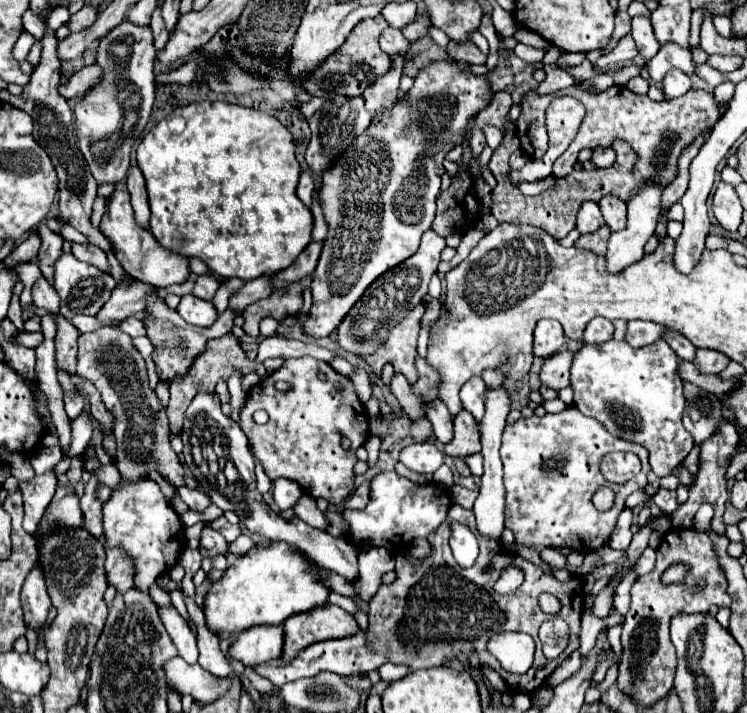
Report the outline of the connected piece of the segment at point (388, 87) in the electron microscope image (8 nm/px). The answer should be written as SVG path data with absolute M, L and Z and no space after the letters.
M392 54L390 70L384 76L376 78L376 82L372 86L368 86L368 90L364 90L362 96L364 96L366 106L372 116L376 116L376 112L382 110L384 106L392 106L392 102L396 102L404 60L406 60L404 54Z

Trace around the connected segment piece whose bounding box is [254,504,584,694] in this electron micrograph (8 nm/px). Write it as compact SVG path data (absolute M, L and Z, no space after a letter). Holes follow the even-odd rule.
M452 504L448 518L438 526L436 534L428 536L428 542L432 546L430 554L422 560L412 558L412 554L398 554L396 556L396 580L392 584L382 584L374 598L370 600L370 626L368 632L358 632L350 638L340 640L324 640L316 642L312 646L306 646L298 652L298 656L292 662L272 660L262 662L254 666L254 672L262 678L268 678L274 686L282 686L300 678L312 678L324 670L336 672L336 674L364 674L370 670L380 668L384 662L404 664L412 670L420 668L432 668L442 666L444 658L454 660L456 654L464 652L470 656L472 650L478 652L482 664L490 664L494 670L500 672L500 676L506 680L510 688L516 688L516 692L530 694L532 690L538 690L546 684L548 676L566 660L570 654L578 648L578 632L580 632L580 618L584 610L584 578L580 574L570 574L568 582L558 582L552 574L542 570L540 566L516 556L514 552L506 550L500 542L490 540L486 536L478 534L480 542L480 556L472 568L460 568L452 556L452 550L448 546L448 524L450 520L458 520L462 524L468 524L476 532L476 522L472 510L462 508L460 504ZM514 564L520 566L526 574L524 584L508 596L502 596L494 592L494 582L498 580L504 566ZM488 568L488 572L482 572ZM542 592L554 594L562 608L562 618L570 626L570 644L566 652L558 660L546 660L542 654L538 628L544 620L550 618L550 614L544 614L538 606L538 596ZM514 630L514 632L526 632L536 642L536 658L532 668L518 676L512 672L506 672L500 662L488 654L486 644L492 634Z

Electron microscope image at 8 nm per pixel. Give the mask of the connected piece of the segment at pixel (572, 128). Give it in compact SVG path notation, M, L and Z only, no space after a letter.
M568 96L554 98L554 102L546 110L546 126L548 126L548 136L552 144L552 134L564 134L568 138L568 144L572 142L570 138L576 136L580 122L584 118L584 106Z

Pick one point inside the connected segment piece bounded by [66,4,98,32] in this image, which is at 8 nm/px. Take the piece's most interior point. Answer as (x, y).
(81, 20)

